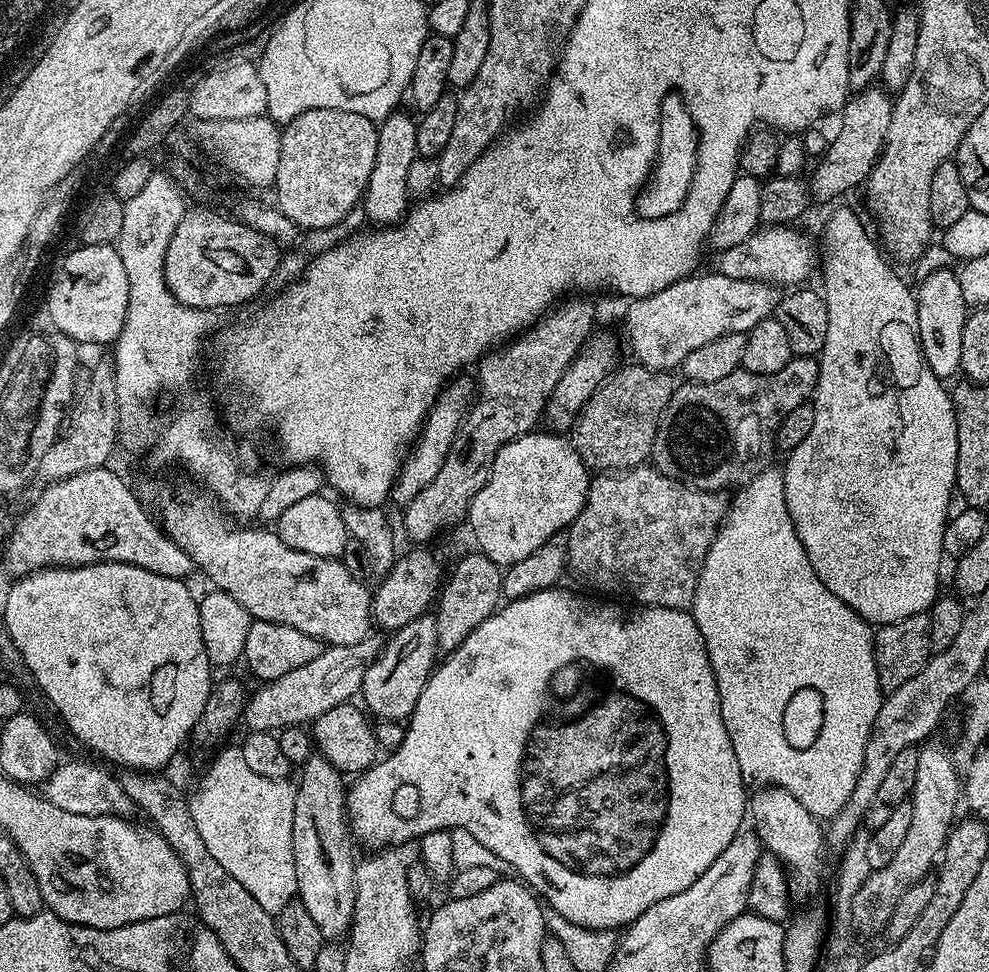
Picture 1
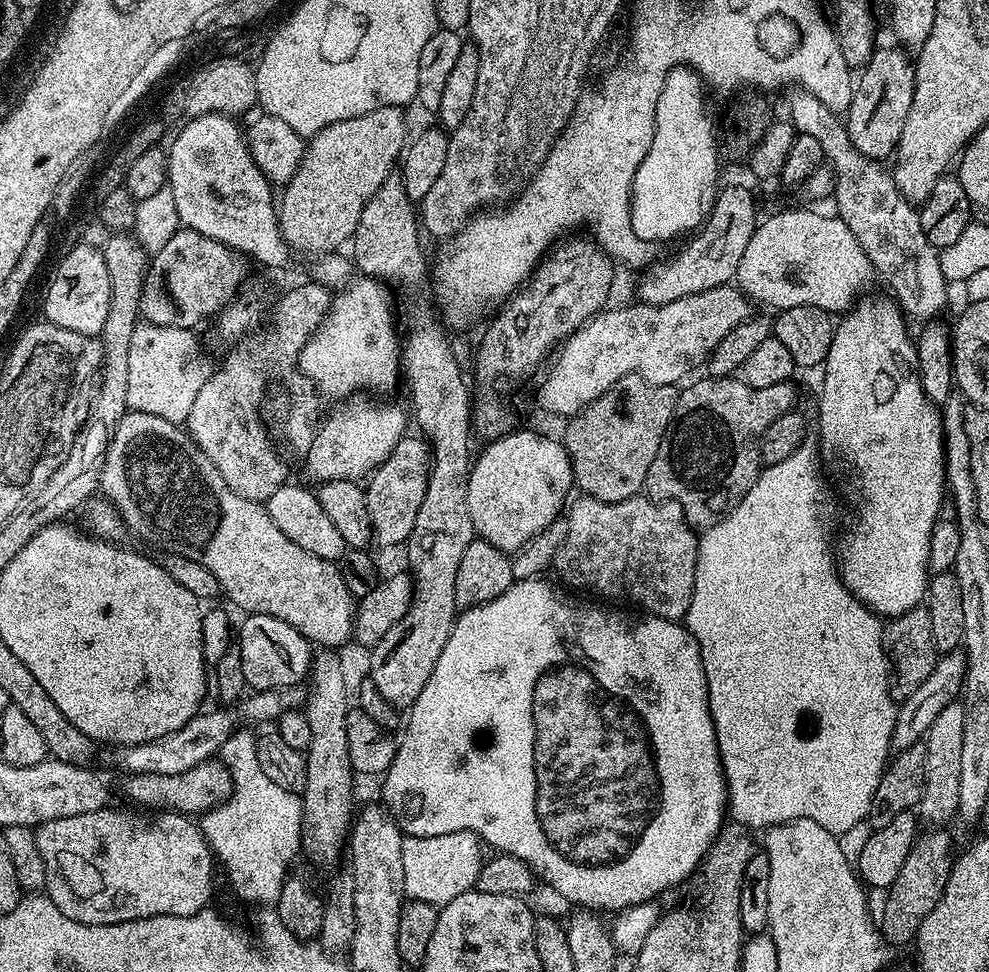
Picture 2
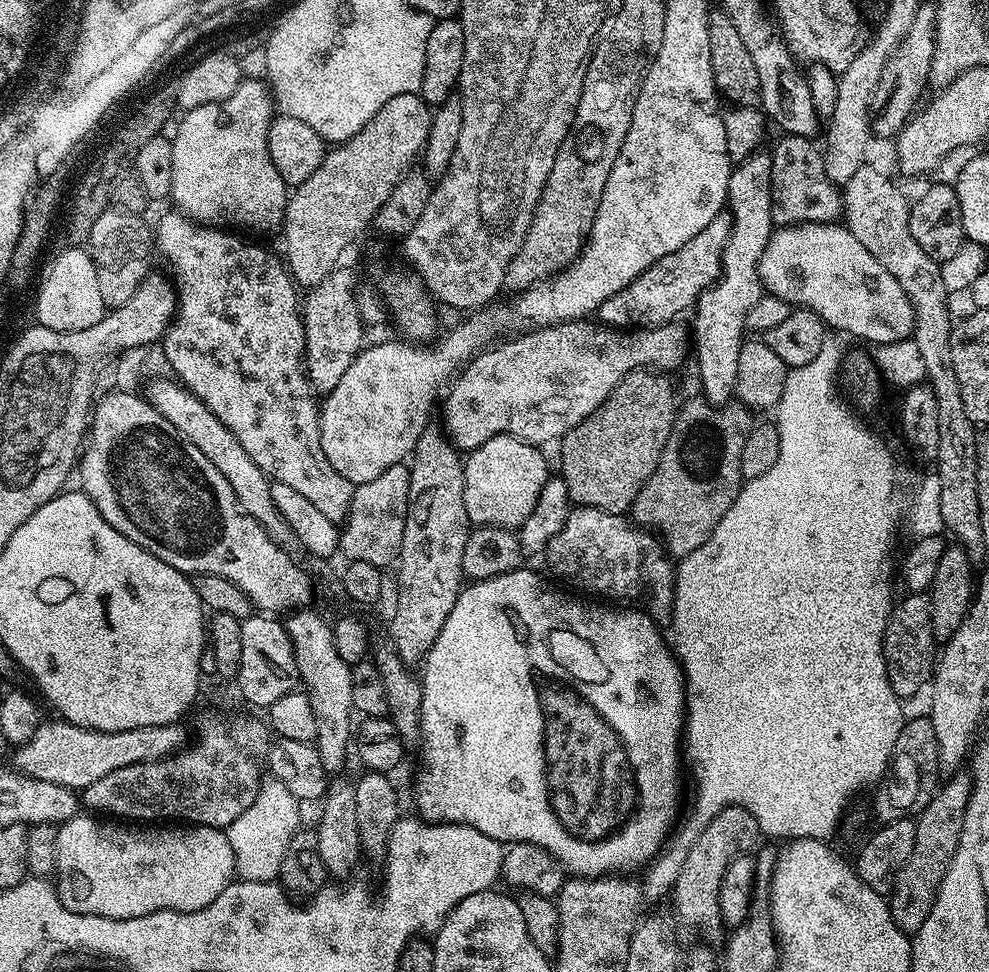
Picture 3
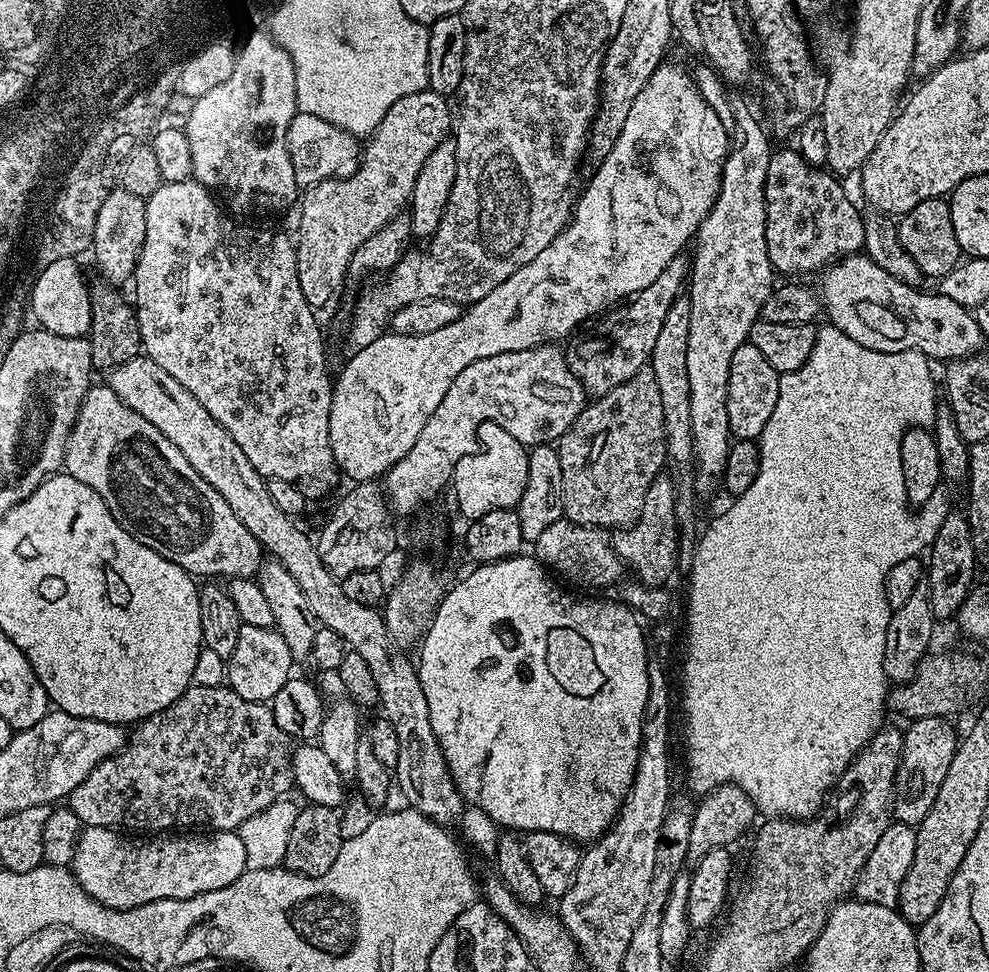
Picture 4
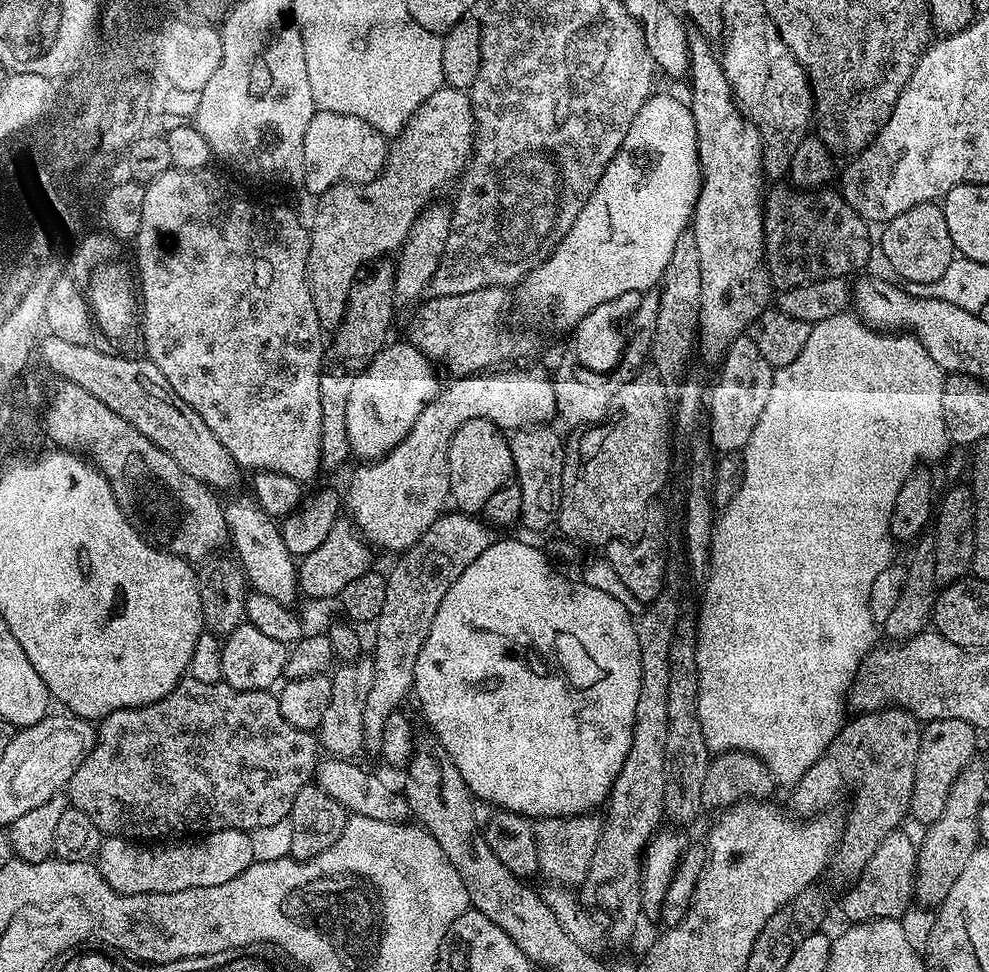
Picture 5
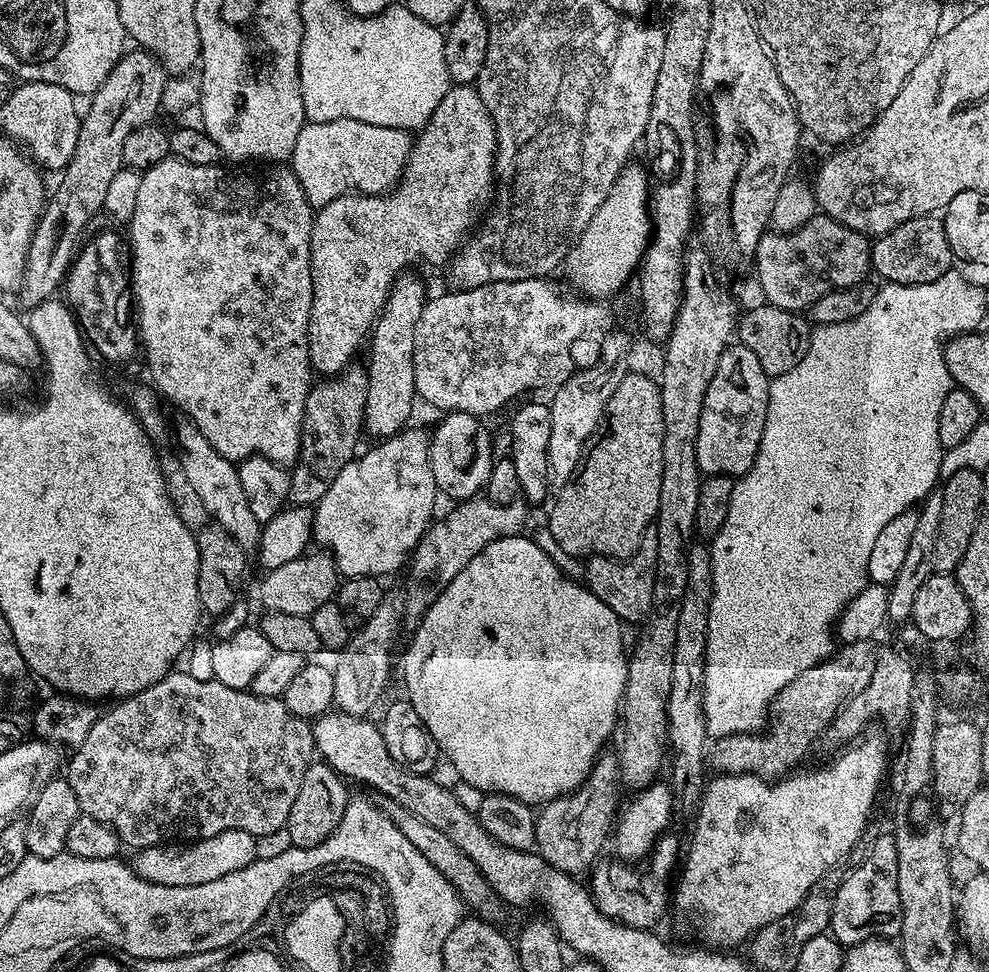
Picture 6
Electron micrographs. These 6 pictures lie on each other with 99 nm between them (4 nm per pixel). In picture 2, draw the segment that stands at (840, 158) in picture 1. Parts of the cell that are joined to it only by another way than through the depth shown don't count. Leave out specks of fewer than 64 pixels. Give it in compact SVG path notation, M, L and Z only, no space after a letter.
M899 46L891 47L877 47L867 64L859 69L858 79L855 81L850 98L850 106L846 110L846 127L852 139L852 145L866 158L877 162L887 161L895 153L896 143L902 134L902 126L906 126L906 114L910 114L910 102L914 102L916 65L913 57Z

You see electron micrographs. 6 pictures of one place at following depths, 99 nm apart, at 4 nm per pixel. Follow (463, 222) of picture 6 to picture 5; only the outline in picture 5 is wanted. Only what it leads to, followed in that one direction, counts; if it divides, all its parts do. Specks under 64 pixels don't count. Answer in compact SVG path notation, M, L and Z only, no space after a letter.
M439 88L434 90L434 94L430 94L430 98L426 98L426 102L422 102L422 106L418 106L418 110L414 110L404 129L391 141L384 169L372 181L368 184L336 184L319 197L320 205L316 208L316 217L310 223L308 285L321 329L339 328L352 284L361 275L360 267L368 263L371 265L399 249L418 214L433 201L435 196L432 195L448 183L451 185L463 172L472 157L475 137L476 123L472 113L471 95L462 88Z

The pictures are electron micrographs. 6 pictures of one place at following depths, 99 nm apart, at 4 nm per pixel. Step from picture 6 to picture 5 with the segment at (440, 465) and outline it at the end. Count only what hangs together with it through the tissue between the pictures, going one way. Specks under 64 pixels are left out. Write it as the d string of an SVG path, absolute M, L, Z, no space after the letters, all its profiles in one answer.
M474 418L466 422L448 443L448 473L450 500L459 511L476 514L503 484L513 479L512 445L509 437L489 420Z

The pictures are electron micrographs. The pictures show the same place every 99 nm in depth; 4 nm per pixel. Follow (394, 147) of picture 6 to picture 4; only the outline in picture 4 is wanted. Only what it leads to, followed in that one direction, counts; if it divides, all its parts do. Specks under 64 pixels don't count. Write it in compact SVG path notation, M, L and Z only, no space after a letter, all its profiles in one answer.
M297 111L296 117L290 122L288 149L294 162L297 189L307 190L315 184L321 184L323 180L354 174L360 166L362 144L357 137L351 136L346 130L326 122L326 118Z

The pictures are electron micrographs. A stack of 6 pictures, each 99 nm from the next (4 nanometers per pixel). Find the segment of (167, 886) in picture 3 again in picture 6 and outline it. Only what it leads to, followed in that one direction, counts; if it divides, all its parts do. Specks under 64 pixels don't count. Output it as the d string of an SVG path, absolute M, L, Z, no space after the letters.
M226 830L205 840L169 842L159 848L141 848L135 856L136 873L146 878L146 882L158 882L162 886L202 886L255 862L256 837L246 830Z

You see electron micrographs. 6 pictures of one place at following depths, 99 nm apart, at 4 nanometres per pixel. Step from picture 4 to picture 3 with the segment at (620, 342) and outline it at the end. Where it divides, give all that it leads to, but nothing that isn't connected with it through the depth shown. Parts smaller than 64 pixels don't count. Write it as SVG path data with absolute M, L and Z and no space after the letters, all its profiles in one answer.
M727 211L719 212L699 234L694 234L686 246L678 246L674 254L658 258L650 270L638 274L630 286L618 290L606 302L602 302L598 313L601 325L611 326L616 330L639 330L656 328L659 324L670 324L677 319L679 312L684 312L695 305L699 296L720 277L720 263L726 242L730 238L732 217Z

